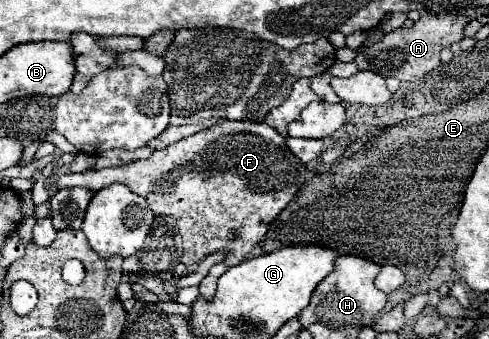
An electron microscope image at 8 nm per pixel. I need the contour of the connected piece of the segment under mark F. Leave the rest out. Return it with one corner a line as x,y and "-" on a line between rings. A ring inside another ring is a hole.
217,122
215,126
193,134
189,138
183,138
175,142
169,148
153,152
147,160
137,160
127,166
119,168
105,168
105,170
89,170
81,174
65,174
55,178
55,188
91,188
93,192
113,184
121,182
129,186
135,194
145,196
147,204
155,214
169,214
177,218
179,234
183,236
183,258
181,262
189,268
199,264
207,254
217,250
227,250
227,266
239,264
241,258
249,256
253,246
265,236
267,226
279,214
295,196
299,186
307,178
307,168
301,164
285,146
285,138
275,138
277,132
271,126
265,126
263,122

